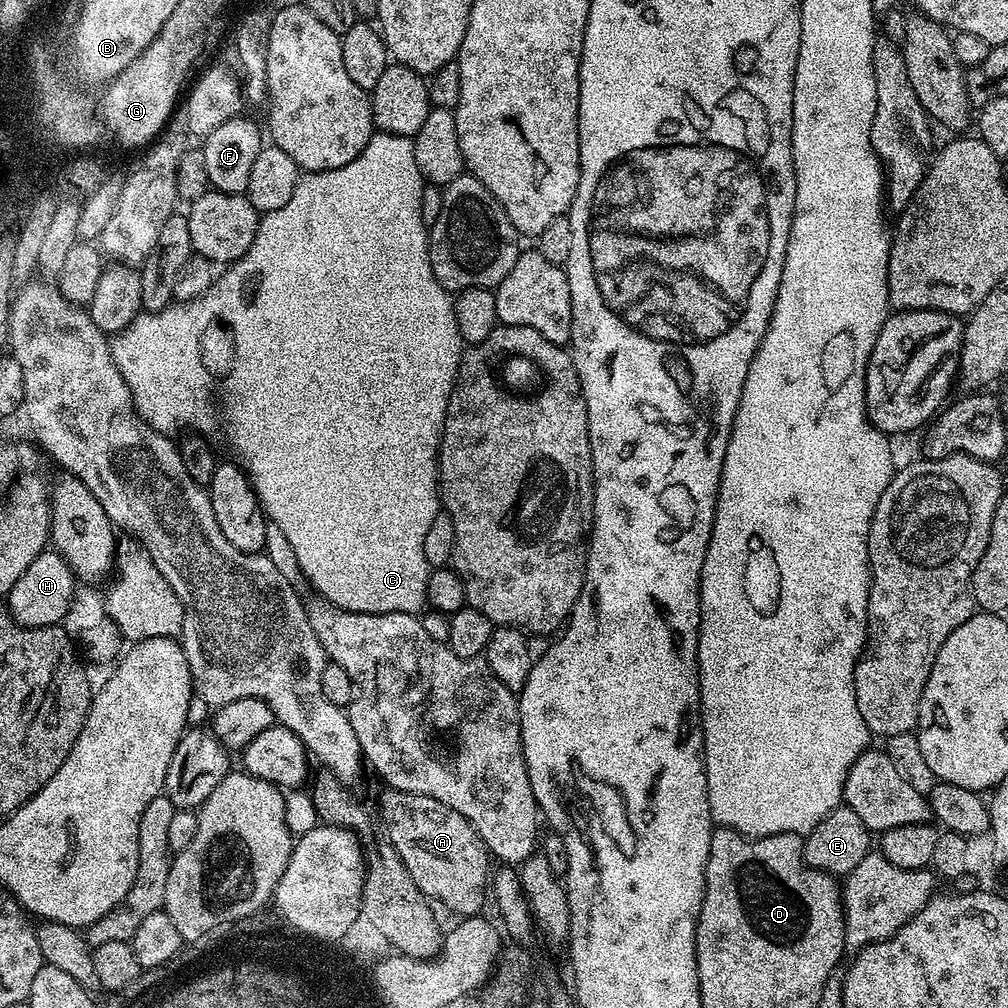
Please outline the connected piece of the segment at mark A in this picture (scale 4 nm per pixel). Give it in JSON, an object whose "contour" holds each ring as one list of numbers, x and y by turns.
{"contour":[[388,788,380,796,380,804,380,816,388,831,386,839,402,858,406,870,410,870,414,886,433,901,441,900,450,911,457,912,457,917,477,915,490,884,490,853,472,823,462,818,458,810,450,810,450,806,442,806,442,802,434,798,426,798,426,794]]}

